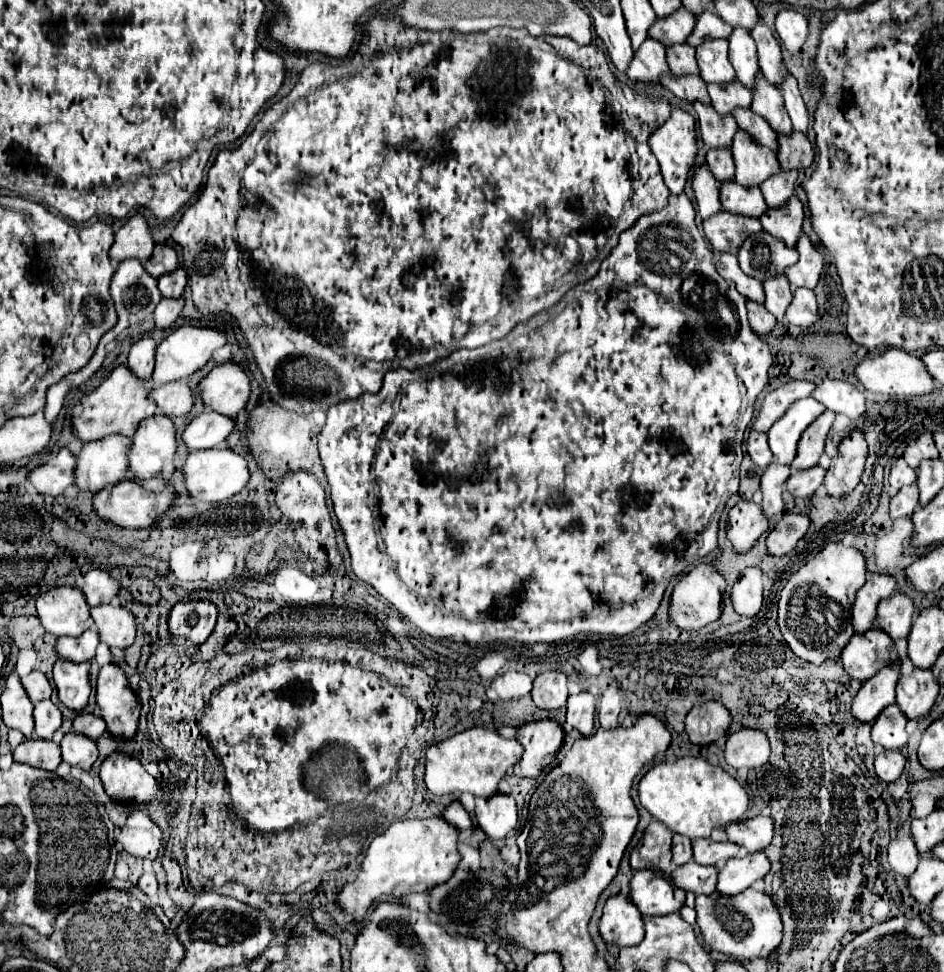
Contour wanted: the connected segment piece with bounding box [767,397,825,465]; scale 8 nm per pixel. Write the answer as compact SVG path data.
M805 397L797 403L793 403L789 407L789 411L773 423L773 427L767 431L767 435L769 435L769 447L779 463L789 465L793 461L801 433L823 411L825 411L825 407L821 407L821 403L817 403L813 397Z

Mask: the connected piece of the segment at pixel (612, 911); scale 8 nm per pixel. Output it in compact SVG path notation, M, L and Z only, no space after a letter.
M617 893L615 897L607 899L599 933L605 943L615 943L619 947L637 945L643 939L643 915L633 905L629 895Z

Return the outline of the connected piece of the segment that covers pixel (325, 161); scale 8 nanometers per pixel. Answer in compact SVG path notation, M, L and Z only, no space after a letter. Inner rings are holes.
M371 19L363 29L367 31L369 39L361 43L351 63L339 67L321 63L309 65L301 73L301 79L293 91L283 101L265 111L263 119L257 121L255 129L245 137L240 148L218 153L197 203L193 203L183 213L173 229L173 241L183 247L183 265L189 273L189 287L199 311L203 315L219 311L233 315L255 353L255 361L265 375L273 399L285 409L301 415L307 415L313 409L327 409L337 401L357 399L363 393L377 393L381 379L389 369L417 369L421 365L435 363L441 357L447 357L455 349L481 347L505 337L519 321L527 321L535 313L553 307L573 285L573 275L577 281L579 271L583 271L587 263L593 259L593 263L601 263L609 255L613 249L611 239L615 233L621 235L641 215L661 209L669 197L669 189L663 185L657 159L651 155L647 139L651 131L669 117L671 105L665 97L639 95L623 81L619 81L609 69L609 63L597 45L581 47L571 39L549 35L543 35L533 45L531 36L528 35L529 49L521 51L521 47L501 47L501 43L497 43L497 27L481 33L455 33L449 29L421 31L415 27L403 27L401 21L385 19ZM601 87L605 87L609 95L605 95ZM239 255L243 255L241 267L249 269L251 281L241 281L243 273L239 267ZM311 293L315 293L315 297L321 297L319 305L315 305L315 297ZM411 309L425 309L423 323L421 311L417 311L415 325L411 325ZM293 335L301 335L301 339L295 341Z

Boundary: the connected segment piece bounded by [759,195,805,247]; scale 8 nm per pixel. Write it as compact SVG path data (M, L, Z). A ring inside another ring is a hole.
M791 195L781 207L769 207L761 217L761 225L773 237L785 241L789 247L795 247L803 225L803 205L797 195Z

